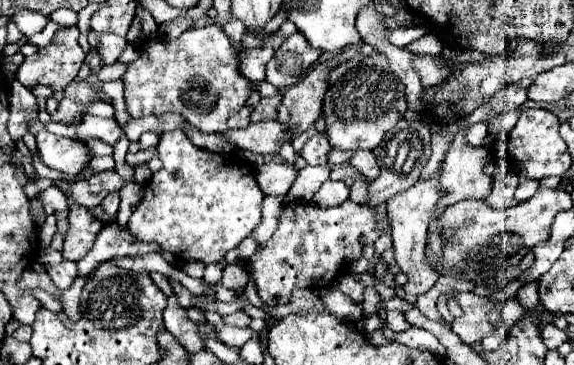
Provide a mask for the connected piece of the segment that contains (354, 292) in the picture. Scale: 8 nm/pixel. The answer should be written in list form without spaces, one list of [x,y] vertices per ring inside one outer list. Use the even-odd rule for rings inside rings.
[[[348,274],[341,277],[337,283],[337,289],[343,291],[353,303],[363,303],[363,289],[369,285],[374,285],[374,278],[369,274]]]

